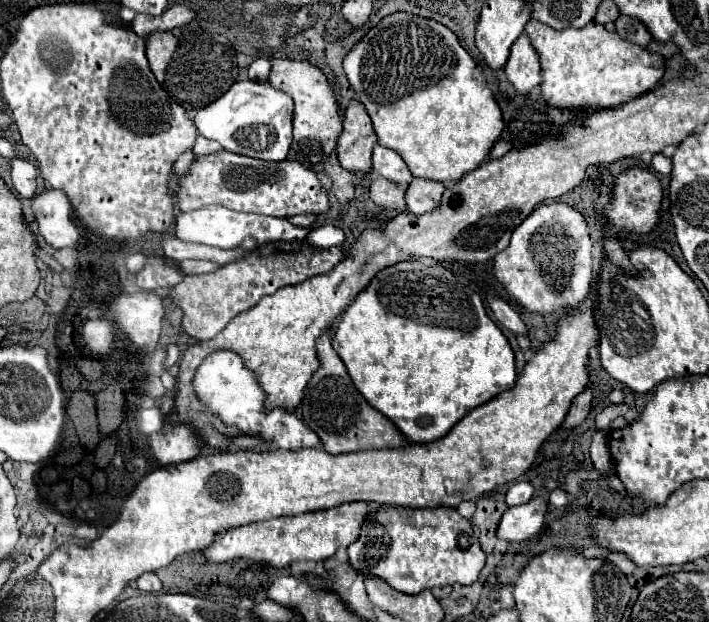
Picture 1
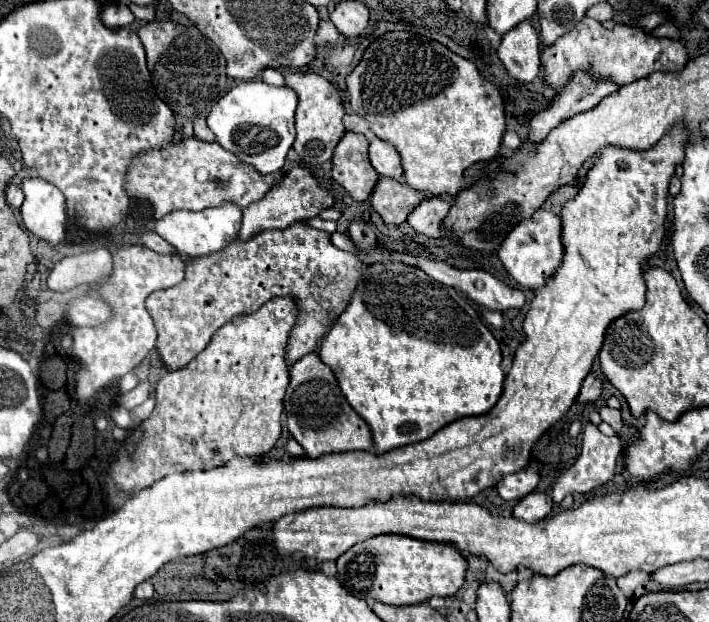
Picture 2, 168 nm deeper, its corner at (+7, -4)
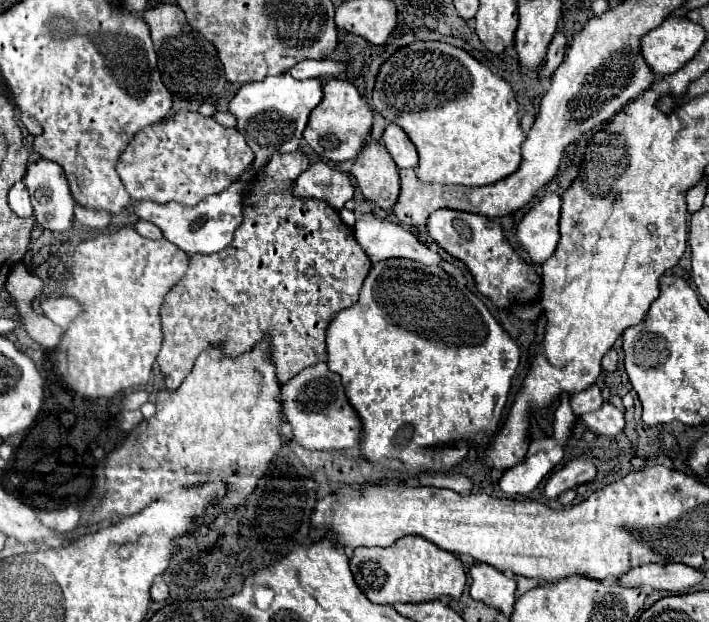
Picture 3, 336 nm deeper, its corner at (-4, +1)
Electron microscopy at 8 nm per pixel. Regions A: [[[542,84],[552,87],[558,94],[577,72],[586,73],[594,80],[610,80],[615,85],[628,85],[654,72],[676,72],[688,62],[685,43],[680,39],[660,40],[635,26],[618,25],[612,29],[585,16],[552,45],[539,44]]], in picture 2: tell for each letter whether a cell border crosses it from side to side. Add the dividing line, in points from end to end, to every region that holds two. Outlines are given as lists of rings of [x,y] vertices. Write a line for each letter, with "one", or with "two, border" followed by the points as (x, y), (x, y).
A: one

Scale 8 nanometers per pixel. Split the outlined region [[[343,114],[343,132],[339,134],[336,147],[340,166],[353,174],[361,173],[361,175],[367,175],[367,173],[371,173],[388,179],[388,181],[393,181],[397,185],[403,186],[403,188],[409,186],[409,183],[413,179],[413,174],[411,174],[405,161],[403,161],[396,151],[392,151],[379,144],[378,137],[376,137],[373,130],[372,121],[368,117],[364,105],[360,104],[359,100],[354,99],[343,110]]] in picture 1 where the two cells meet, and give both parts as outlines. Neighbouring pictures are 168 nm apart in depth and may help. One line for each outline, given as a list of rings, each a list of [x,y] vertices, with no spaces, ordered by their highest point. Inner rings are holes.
[[[354,99],[343,114],[343,132],[339,134],[336,147],[339,164],[353,174],[373,174],[372,152],[378,137],[367,110],[359,100]]]
[[[377,142],[372,152],[373,175],[393,181],[406,188],[413,179],[405,161],[396,153]]]

